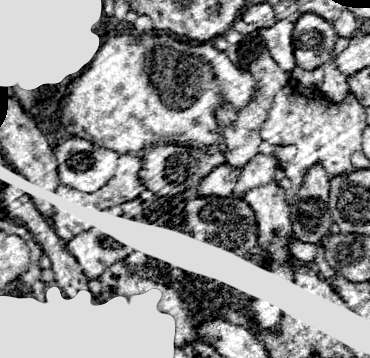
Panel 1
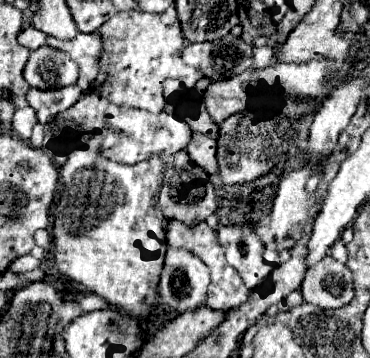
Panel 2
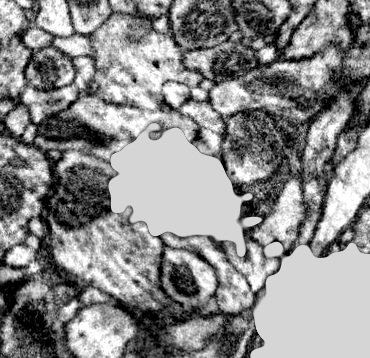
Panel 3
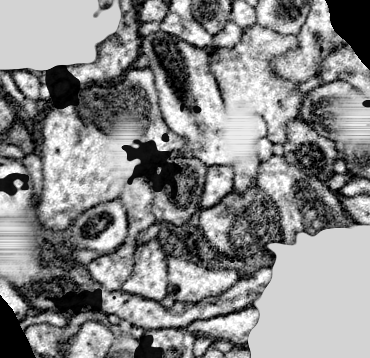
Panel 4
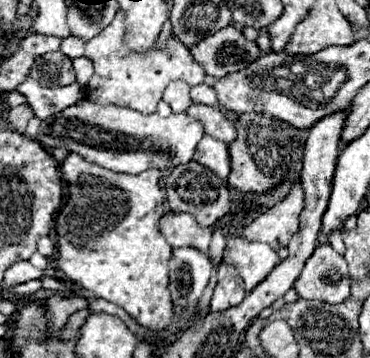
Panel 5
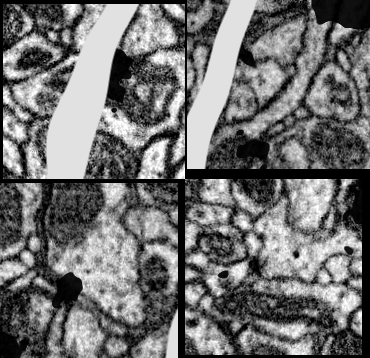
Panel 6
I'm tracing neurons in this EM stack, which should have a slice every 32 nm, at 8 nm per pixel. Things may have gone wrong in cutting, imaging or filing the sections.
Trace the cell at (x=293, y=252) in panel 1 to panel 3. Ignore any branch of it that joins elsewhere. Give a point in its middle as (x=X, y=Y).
(x=267, y=56)

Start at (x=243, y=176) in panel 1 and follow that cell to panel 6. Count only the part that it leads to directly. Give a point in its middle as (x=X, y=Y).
(x=7, y=123)

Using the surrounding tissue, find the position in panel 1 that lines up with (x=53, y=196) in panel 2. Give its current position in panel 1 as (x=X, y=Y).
(x=183, y=38)

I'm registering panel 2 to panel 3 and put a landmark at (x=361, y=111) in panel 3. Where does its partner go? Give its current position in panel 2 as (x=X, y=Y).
(x=362, y=111)

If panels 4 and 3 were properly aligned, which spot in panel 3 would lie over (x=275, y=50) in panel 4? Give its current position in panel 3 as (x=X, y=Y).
(x=115, y=37)

